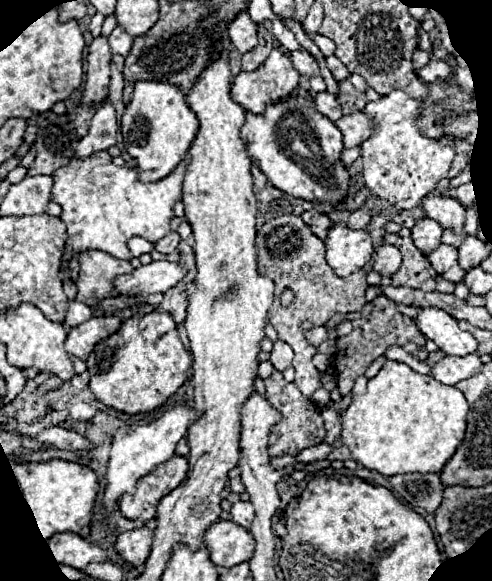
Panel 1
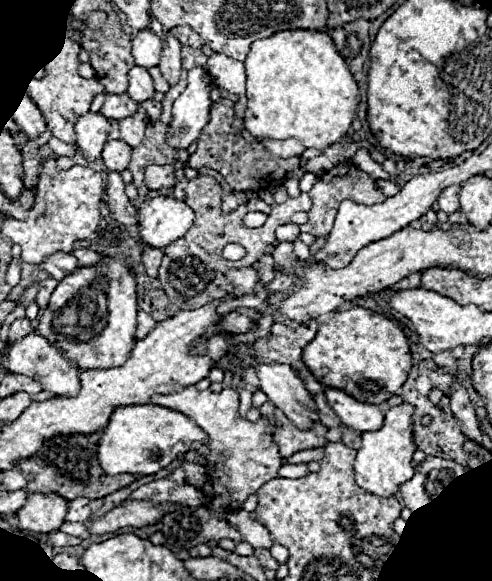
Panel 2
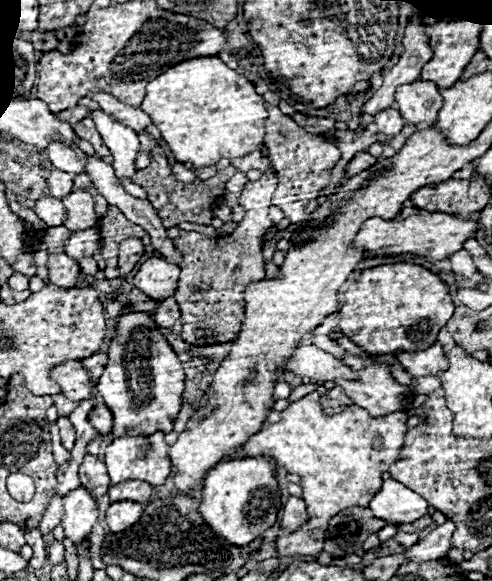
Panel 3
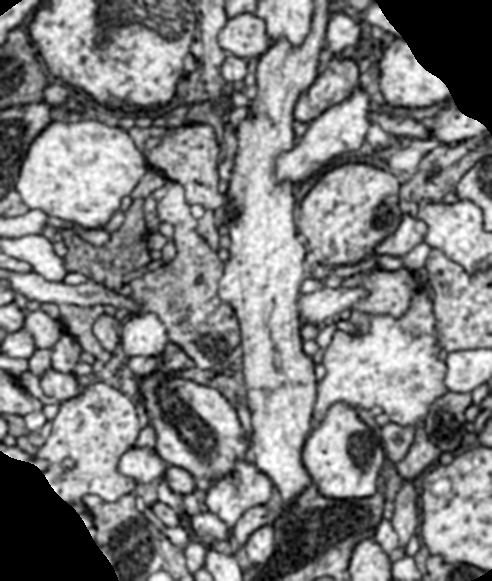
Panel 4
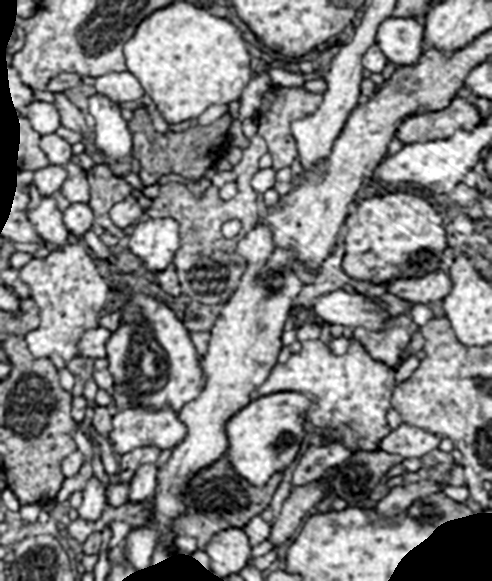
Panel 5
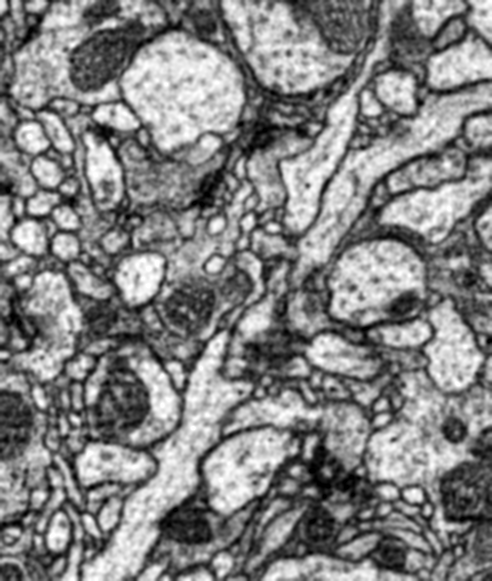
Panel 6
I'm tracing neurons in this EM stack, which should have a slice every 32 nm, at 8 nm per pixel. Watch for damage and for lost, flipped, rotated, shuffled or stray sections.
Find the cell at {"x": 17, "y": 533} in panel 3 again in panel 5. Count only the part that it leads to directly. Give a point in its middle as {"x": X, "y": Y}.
{"x": 30, "y": 513}

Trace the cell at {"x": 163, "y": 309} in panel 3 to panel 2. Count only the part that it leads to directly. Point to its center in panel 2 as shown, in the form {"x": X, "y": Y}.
{"x": 152, "y": 257}

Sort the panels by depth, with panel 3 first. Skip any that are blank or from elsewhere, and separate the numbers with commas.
3, 4, 1, 5, 2, 6

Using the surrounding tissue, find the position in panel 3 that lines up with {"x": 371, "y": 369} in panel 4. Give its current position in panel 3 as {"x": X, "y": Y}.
{"x": 318, "y": 445}

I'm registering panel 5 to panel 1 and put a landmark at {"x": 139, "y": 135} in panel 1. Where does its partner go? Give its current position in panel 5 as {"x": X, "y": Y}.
{"x": 283, "y": 440}

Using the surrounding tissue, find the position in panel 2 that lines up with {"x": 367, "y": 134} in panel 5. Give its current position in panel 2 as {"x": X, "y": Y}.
{"x": 399, "y": 255}

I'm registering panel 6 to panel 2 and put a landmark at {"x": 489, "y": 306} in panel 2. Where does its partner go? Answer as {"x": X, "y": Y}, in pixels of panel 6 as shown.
{"x": 460, "y": 174}

